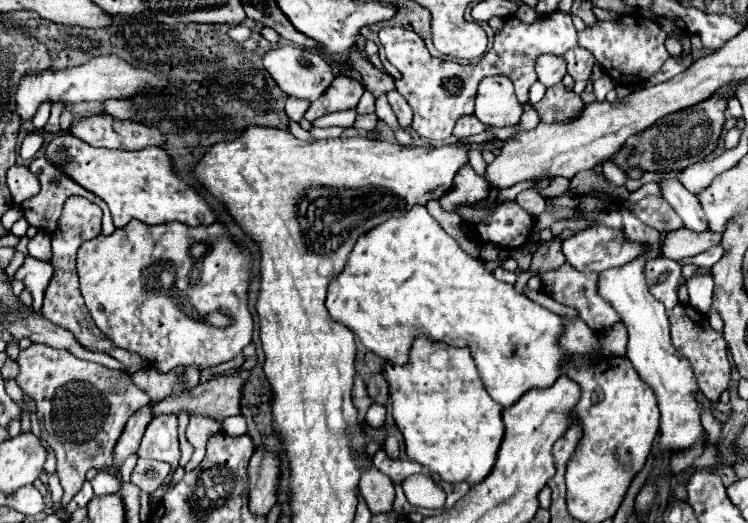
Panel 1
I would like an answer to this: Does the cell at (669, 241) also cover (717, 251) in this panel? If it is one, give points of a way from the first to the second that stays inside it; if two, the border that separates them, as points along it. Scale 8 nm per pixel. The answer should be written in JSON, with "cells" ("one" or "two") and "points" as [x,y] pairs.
{"cells":"two","points":[[681,261],[692,258],[713,246],[720,245]]}

